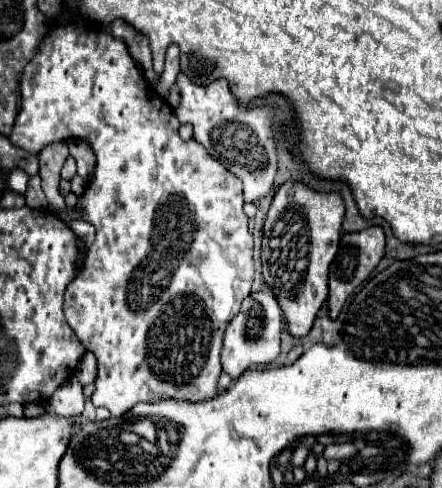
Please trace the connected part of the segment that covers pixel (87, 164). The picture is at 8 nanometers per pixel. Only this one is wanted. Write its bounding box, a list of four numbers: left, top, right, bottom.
[68,141,94,179]

